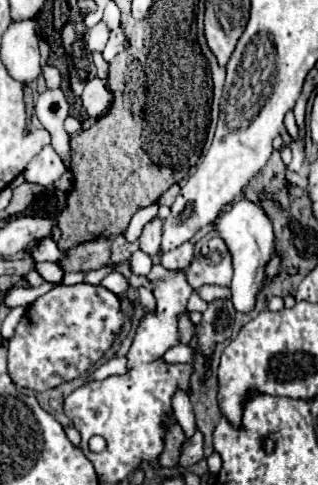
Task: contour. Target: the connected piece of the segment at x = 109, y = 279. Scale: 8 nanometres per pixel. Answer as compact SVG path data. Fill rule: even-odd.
M109 273L99 285L105 287L107 291L113 291L113 293L125 293L131 301L137 301L135 293L129 293L129 283L125 281L125 277L121 273Z

